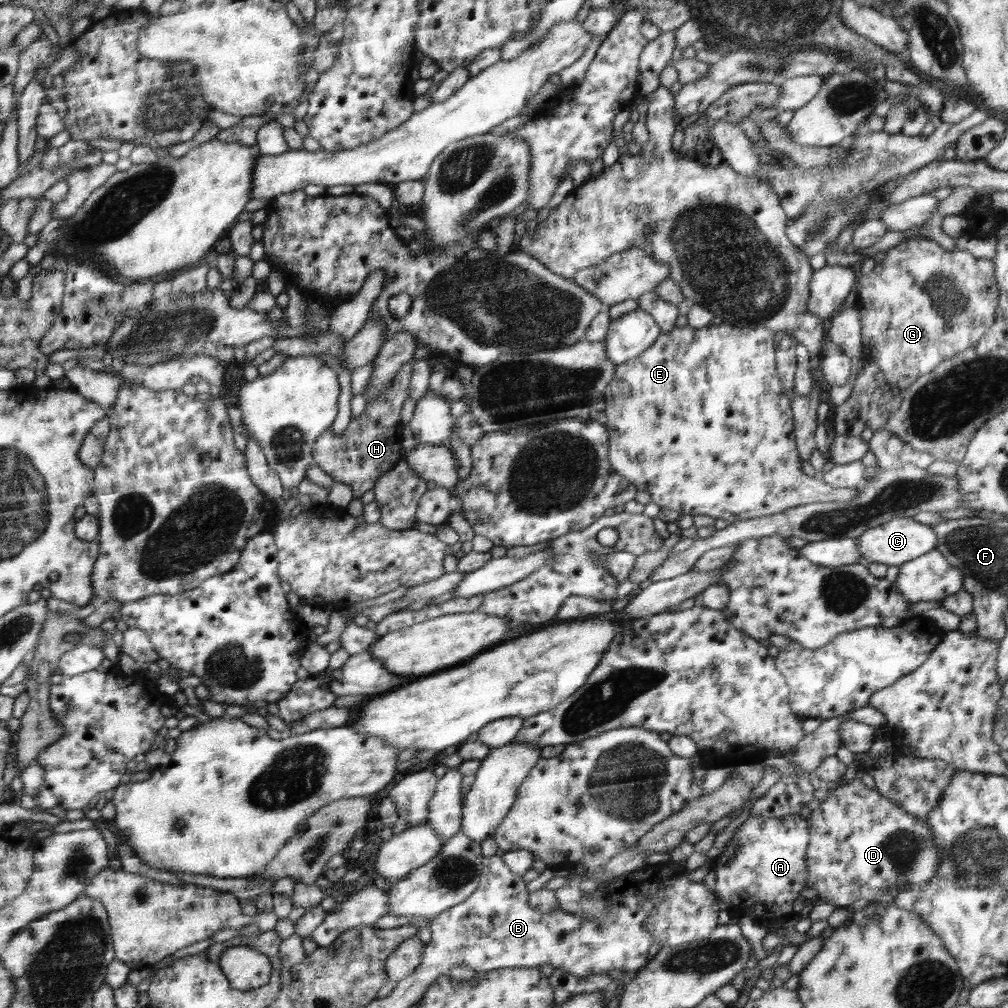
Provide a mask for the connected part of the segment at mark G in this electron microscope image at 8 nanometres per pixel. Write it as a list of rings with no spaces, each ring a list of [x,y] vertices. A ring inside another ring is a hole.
[[[908,238],[908,240],[903,240],[892,249],[888,249],[885,258],[881,262],[869,264],[862,270],[854,287],[860,293],[860,298],[857,298],[855,306],[861,310],[862,357],[880,367],[888,385],[896,385],[902,391],[914,384],[921,376],[932,372],[942,361],[948,360],[950,357],[974,346],[999,316],[999,288],[995,277],[993,259],[976,258],[971,252],[958,248],[955,250],[944,249],[936,241],[926,238]]]

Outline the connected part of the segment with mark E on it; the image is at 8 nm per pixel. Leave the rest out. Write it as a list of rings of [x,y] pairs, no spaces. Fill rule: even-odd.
[[[728,323],[710,324],[702,328],[690,328],[686,325],[683,328],[674,327],[667,333],[661,332],[654,344],[642,354],[615,366],[612,380],[609,380],[602,395],[606,403],[605,423],[610,439],[607,460],[614,471],[637,486],[638,490],[650,493],[652,502],[661,508],[671,508],[690,516],[704,514],[716,519],[722,518],[732,524],[740,519],[760,518],[811,503],[848,503],[858,495],[857,488],[833,488],[824,485],[819,476],[811,478],[802,471],[794,439],[791,401],[783,393],[775,363],[775,332],[764,325],[748,325],[746,328],[738,328]]]

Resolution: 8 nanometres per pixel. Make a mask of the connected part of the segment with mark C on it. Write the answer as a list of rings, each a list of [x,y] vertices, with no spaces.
[[[912,517],[893,518],[874,528],[869,528],[856,539],[864,565],[880,563],[888,566],[900,566],[926,554],[926,552],[931,552],[936,548],[937,543],[937,536],[932,527],[922,524]]]

